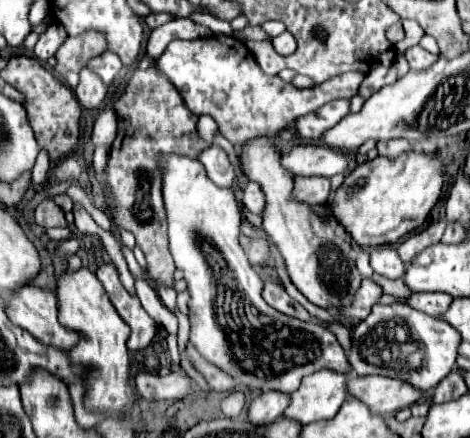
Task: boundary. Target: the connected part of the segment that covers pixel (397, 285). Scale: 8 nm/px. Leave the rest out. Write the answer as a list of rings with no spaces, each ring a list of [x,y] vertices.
[[[374,273],[372,275],[372,281],[378,281],[380,285],[382,285],[382,291],[384,293],[390,293],[390,295],[396,295],[396,297],[408,297],[408,295],[412,295],[412,291],[404,285],[404,281],[402,279],[398,279],[398,281],[388,281],[386,277],[378,277],[378,273]]]

